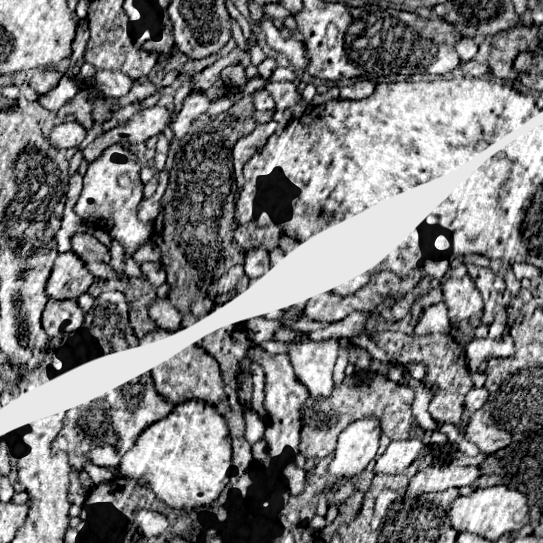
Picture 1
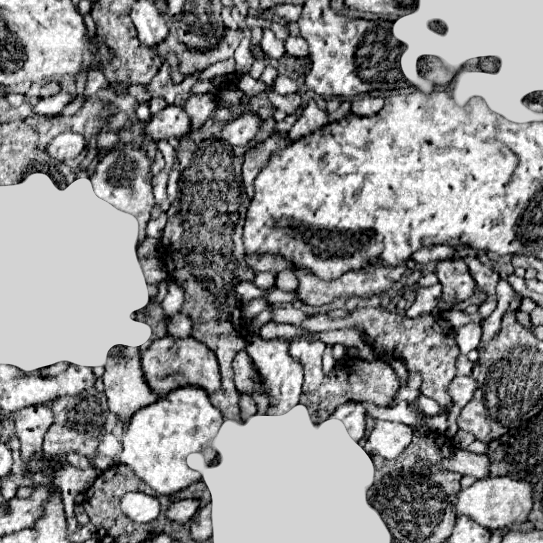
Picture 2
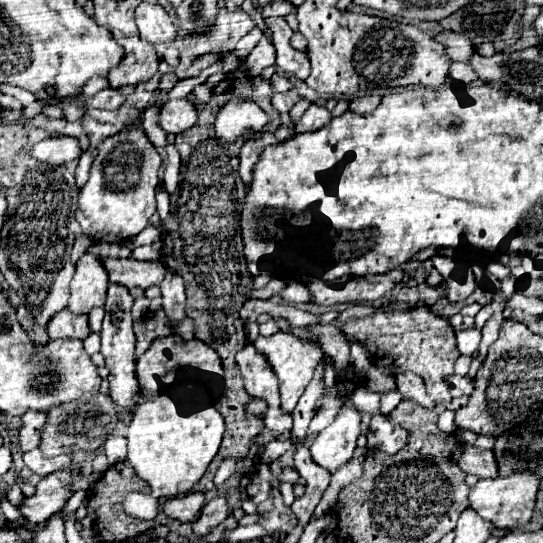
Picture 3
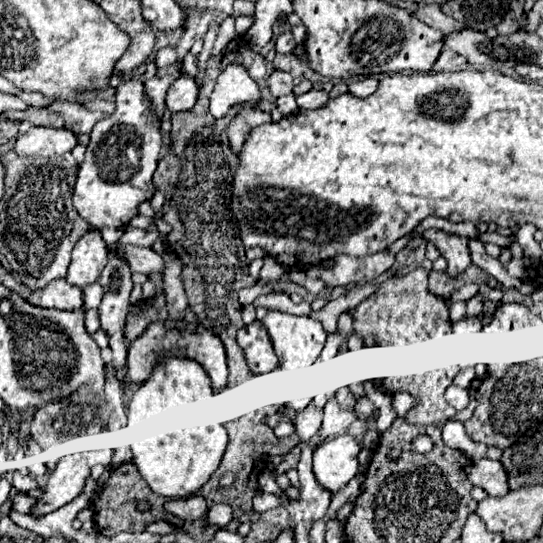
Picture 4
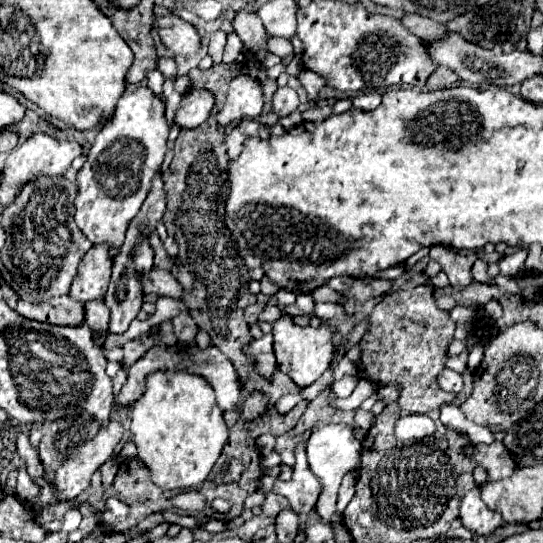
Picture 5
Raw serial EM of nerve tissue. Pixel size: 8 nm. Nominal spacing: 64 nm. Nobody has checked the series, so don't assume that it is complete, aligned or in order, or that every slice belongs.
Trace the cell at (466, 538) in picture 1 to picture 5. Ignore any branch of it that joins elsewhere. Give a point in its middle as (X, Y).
(474, 515)

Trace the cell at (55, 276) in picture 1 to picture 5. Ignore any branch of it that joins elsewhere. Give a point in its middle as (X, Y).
(90, 283)

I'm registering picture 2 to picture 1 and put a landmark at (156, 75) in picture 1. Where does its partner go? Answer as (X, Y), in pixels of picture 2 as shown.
(159, 80)

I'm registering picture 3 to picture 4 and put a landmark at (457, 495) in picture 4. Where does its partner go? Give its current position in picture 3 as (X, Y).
(454, 479)

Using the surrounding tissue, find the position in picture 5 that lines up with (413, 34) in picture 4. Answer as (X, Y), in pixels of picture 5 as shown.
(415, 48)

